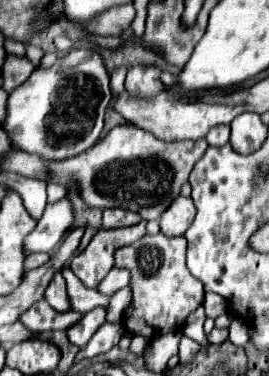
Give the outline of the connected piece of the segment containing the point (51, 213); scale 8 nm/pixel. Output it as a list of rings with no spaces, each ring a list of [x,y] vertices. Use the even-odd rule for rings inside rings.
[[[68,198],[56,204],[48,204],[44,216],[38,220],[38,226],[34,228],[34,232],[30,232],[28,240],[24,240],[24,248],[28,248],[28,256],[36,252],[52,252],[70,230],[72,220],[74,214]]]

